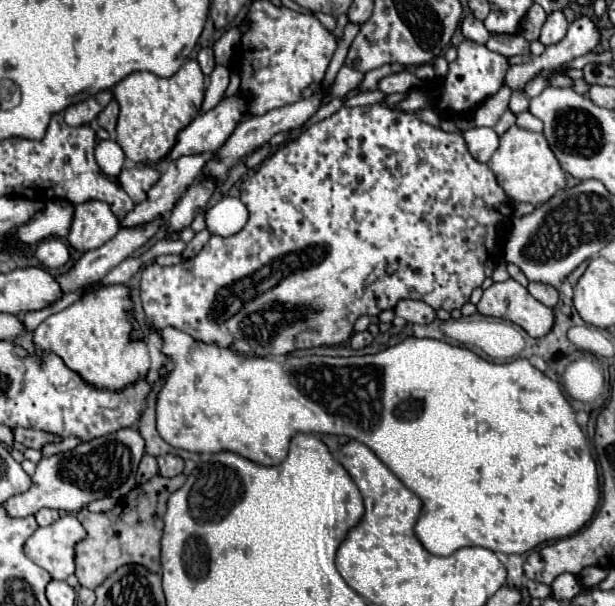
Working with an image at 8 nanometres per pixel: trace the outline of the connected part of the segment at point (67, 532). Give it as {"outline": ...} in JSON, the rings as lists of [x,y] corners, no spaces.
{"outline":[[[63,515],[49,527],[39,527],[25,543],[25,553],[53,579],[65,581],[75,573],[75,545],[87,531],[75,515]]]}

